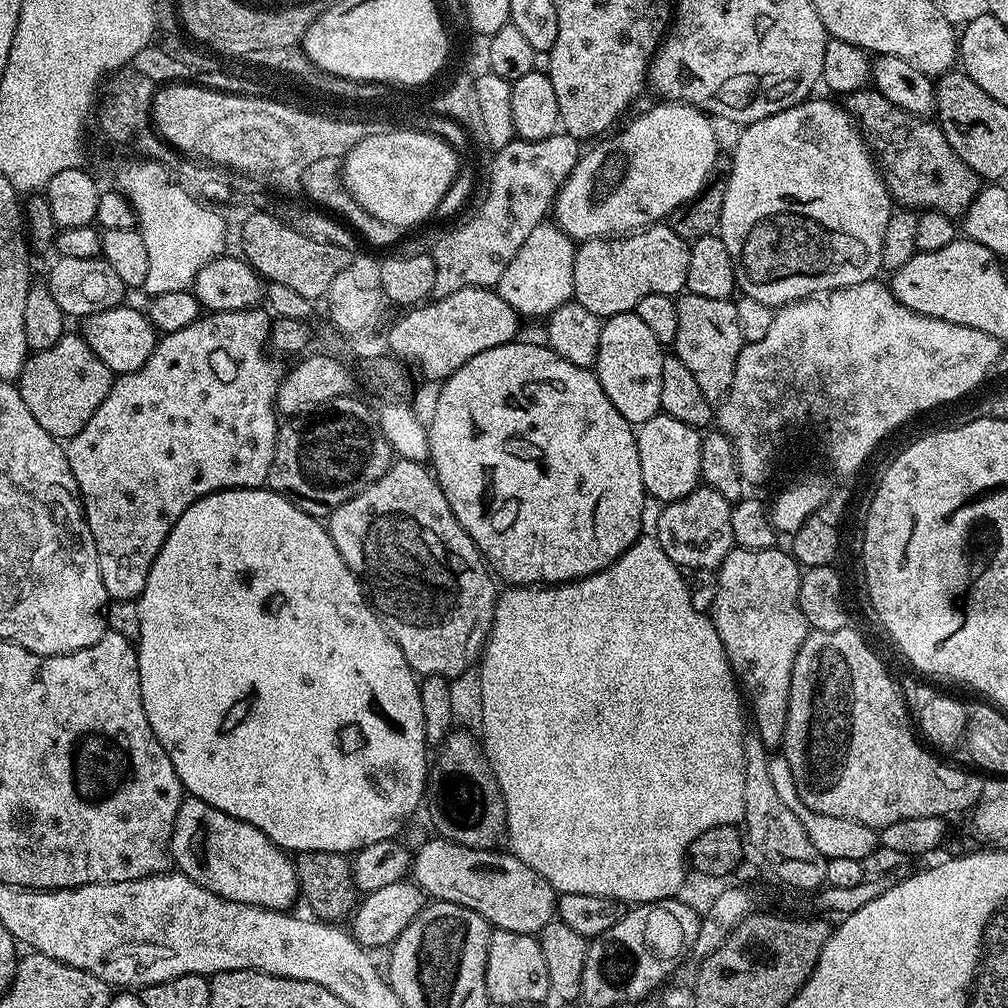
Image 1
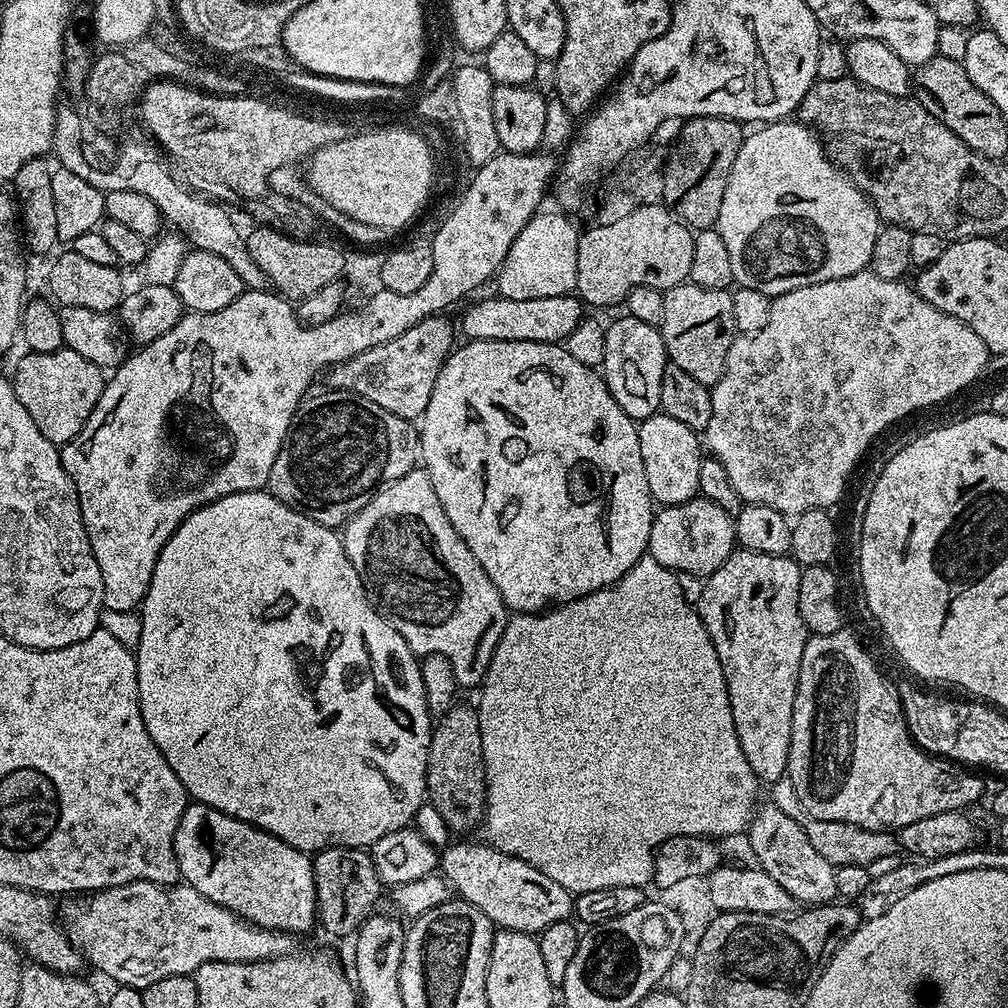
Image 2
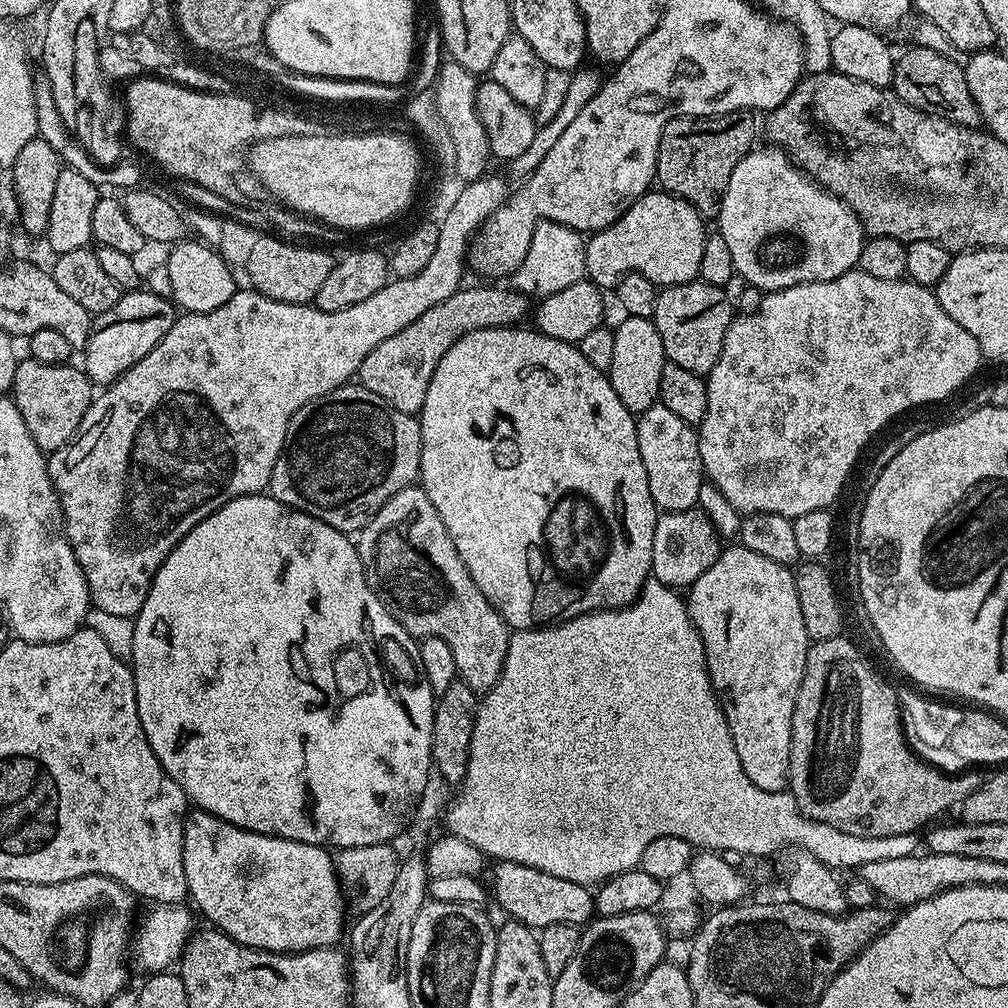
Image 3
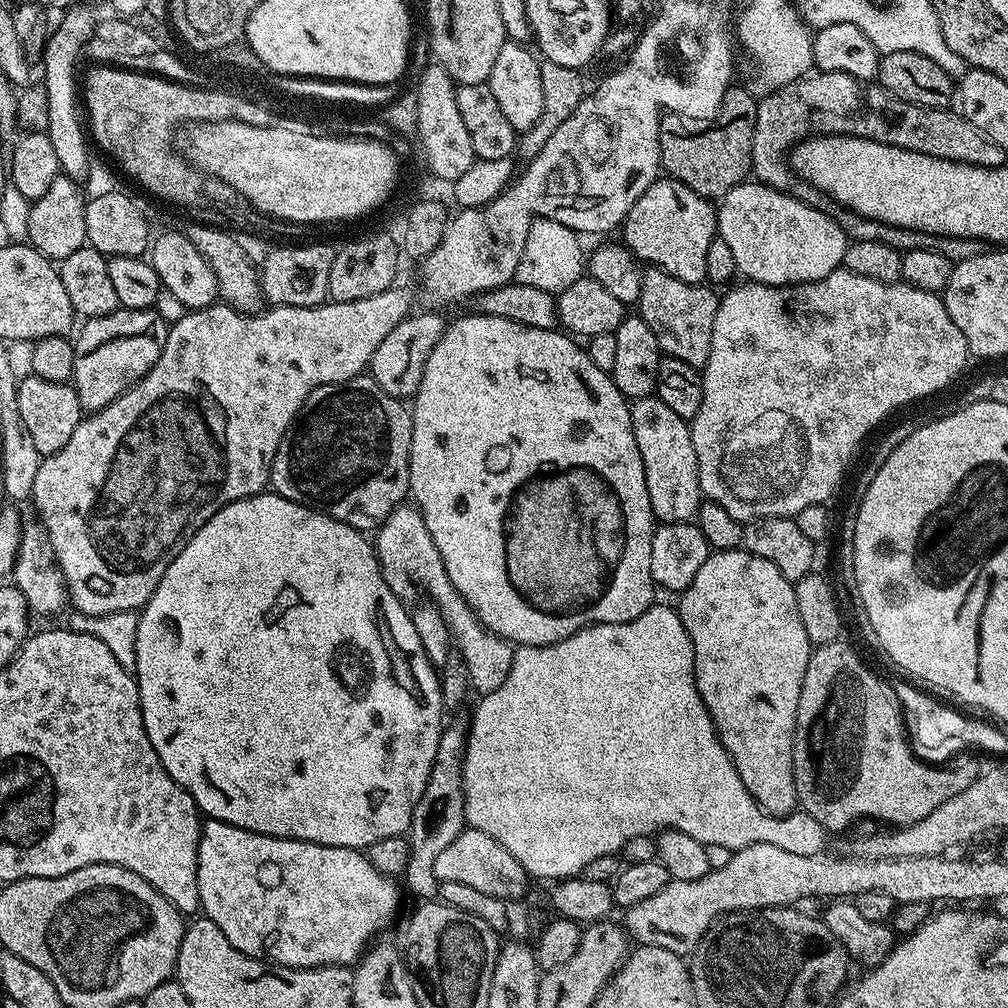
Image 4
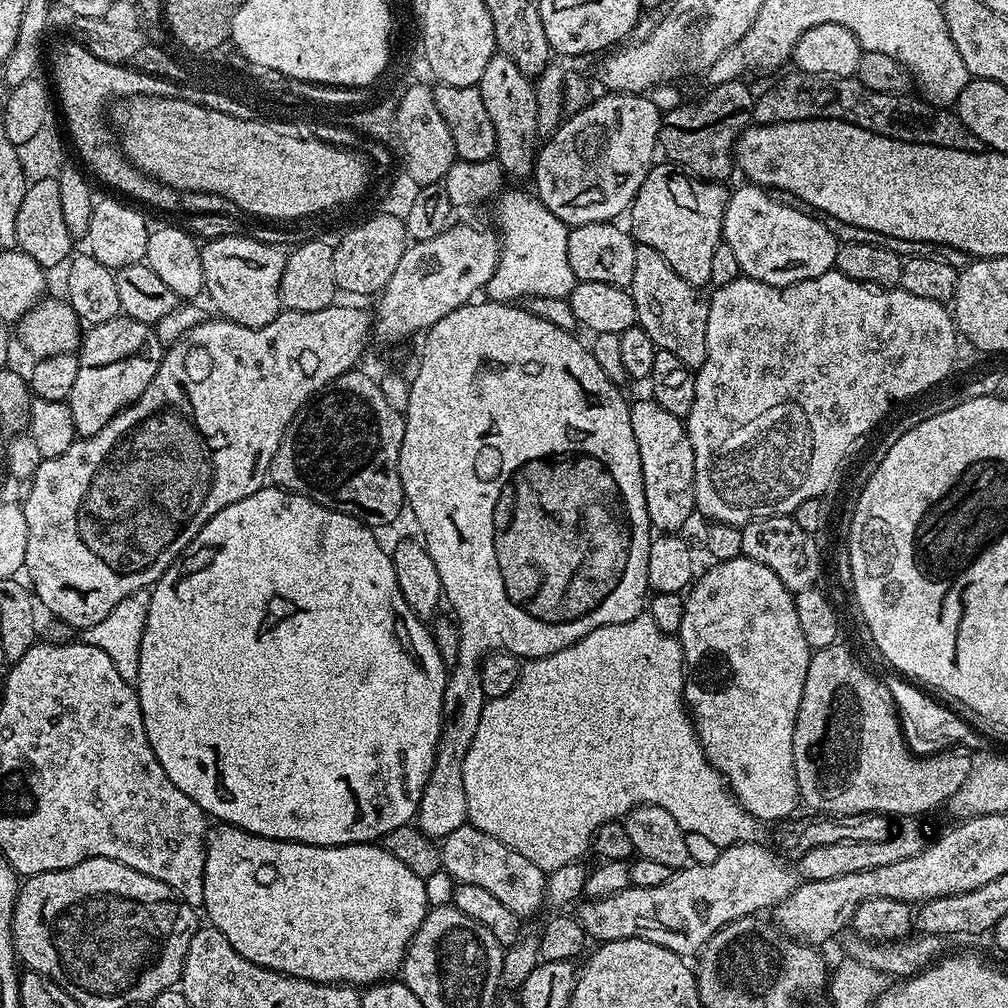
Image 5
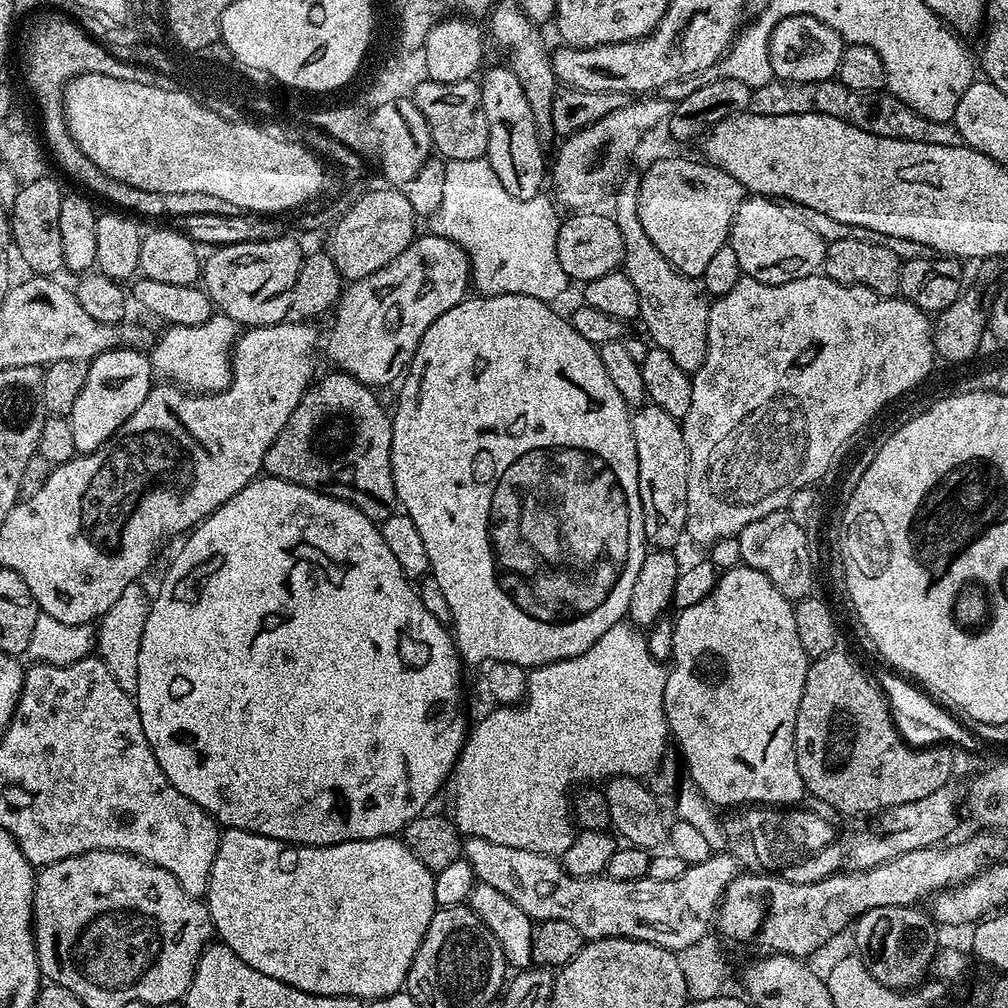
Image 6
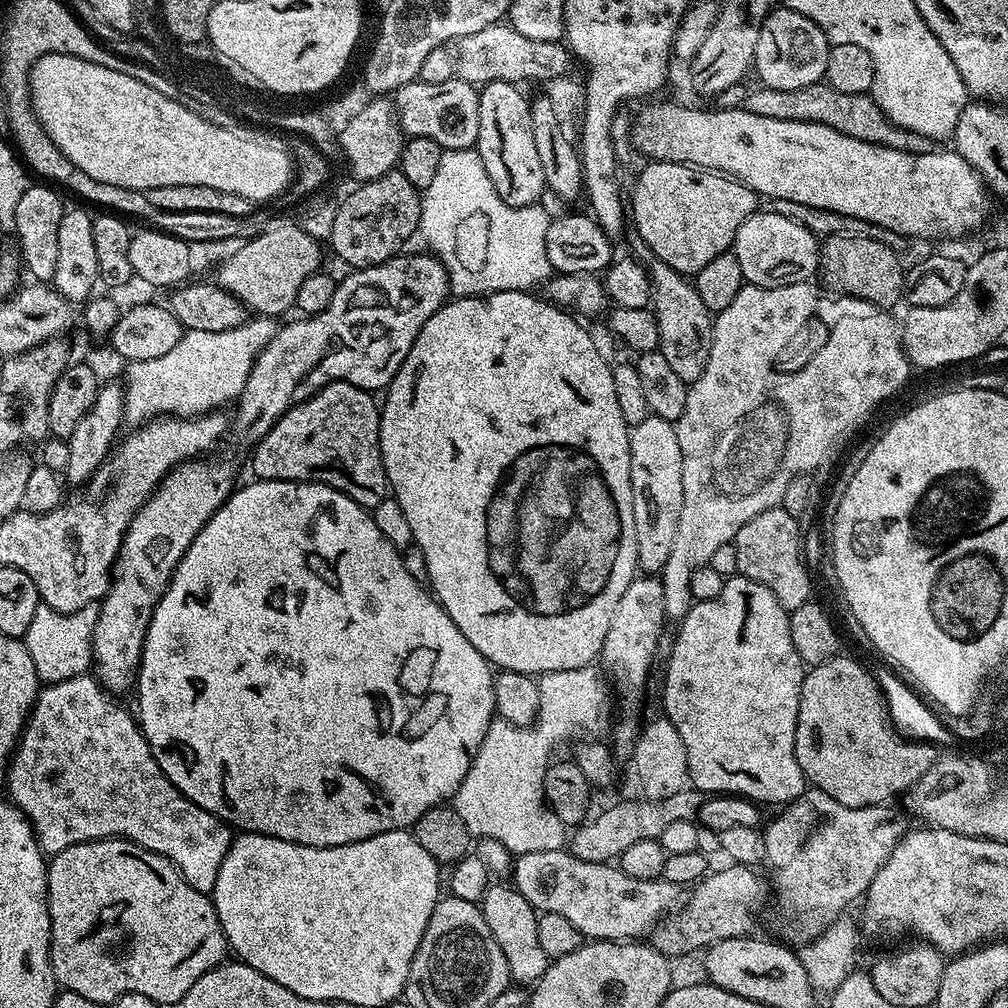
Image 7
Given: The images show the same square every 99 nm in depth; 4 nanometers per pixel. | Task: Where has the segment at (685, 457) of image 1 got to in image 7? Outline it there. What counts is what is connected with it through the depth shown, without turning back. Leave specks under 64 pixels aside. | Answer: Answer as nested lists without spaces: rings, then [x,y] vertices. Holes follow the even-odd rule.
[[[651,414],[642,422],[631,425],[628,441],[630,486],[634,498],[634,526],[638,546],[636,563],[645,573],[656,574],[666,566],[666,558],[670,558],[670,550],[674,550],[674,537],[678,534],[678,518],[682,514],[682,446],[678,446],[675,423]]]

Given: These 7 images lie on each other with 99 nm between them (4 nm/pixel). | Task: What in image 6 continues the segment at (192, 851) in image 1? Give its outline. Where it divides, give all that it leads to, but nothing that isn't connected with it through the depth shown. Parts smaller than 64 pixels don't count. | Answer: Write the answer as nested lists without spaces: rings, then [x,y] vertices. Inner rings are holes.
[[[224,828],[220,833],[218,854],[210,870],[206,903],[208,913],[212,915],[215,935],[223,944],[230,946],[230,950],[234,950],[234,954],[238,954],[238,958],[242,958],[246,966],[315,996],[353,996],[361,1002],[371,1002],[381,1000],[384,996],[393,996],[407,985],[408,971],[414,962],[414,954],[418,954],[418,946],[422,946],[422,938],[426,938],[430,918],[438,907],[435,900],[435,880],[434,873],[422,862],[418,862],[418,858],[414,858],[403,839],[396,836],[351,840],[313,848],[307,844],[286,844],[282,840],[266,838],[246,830]]]

